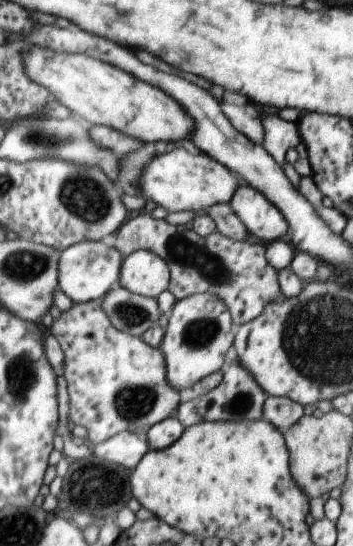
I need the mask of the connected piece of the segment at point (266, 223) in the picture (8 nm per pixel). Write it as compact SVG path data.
M248 185L239 186L230 204L250 228L255 241L277 241L287 233L286 216L258 189Z

